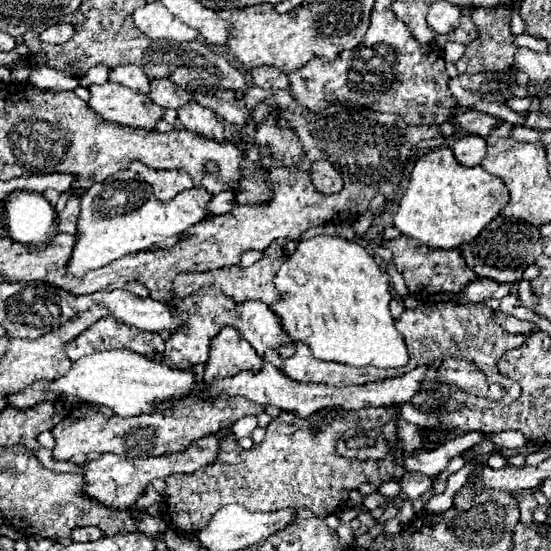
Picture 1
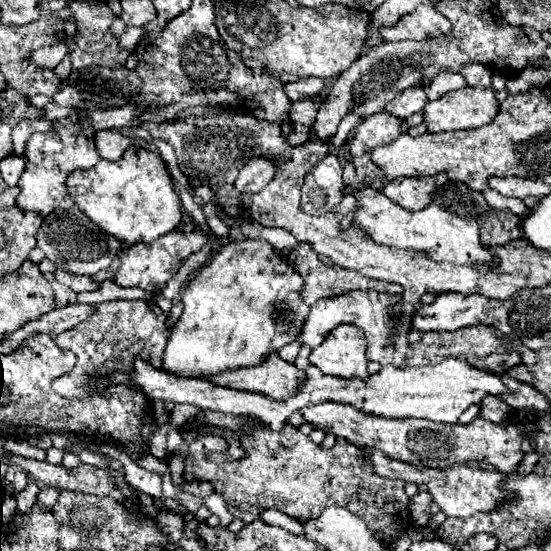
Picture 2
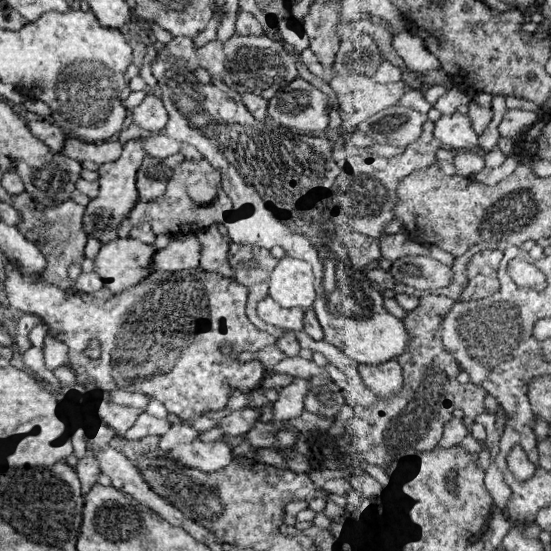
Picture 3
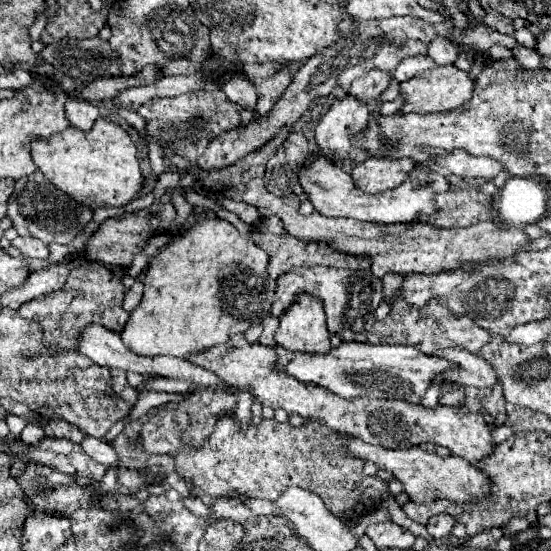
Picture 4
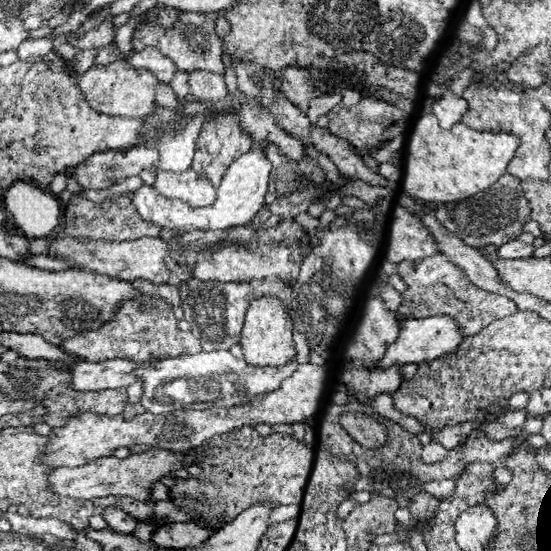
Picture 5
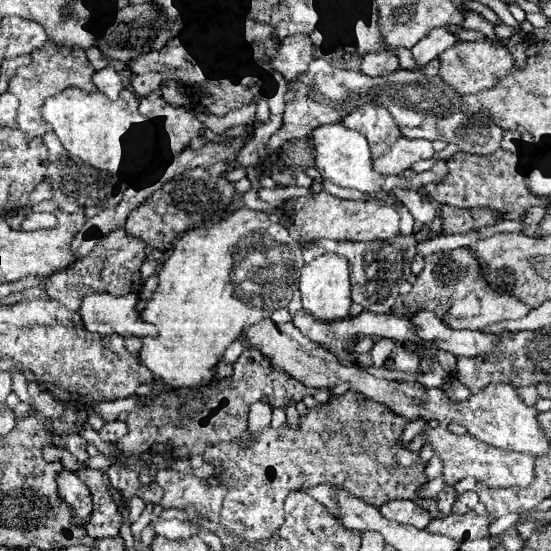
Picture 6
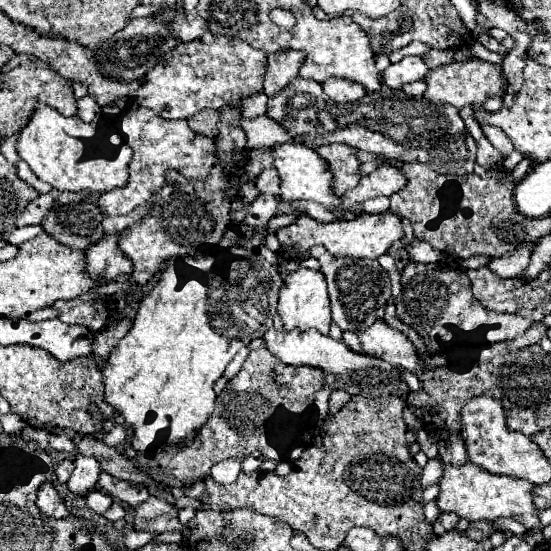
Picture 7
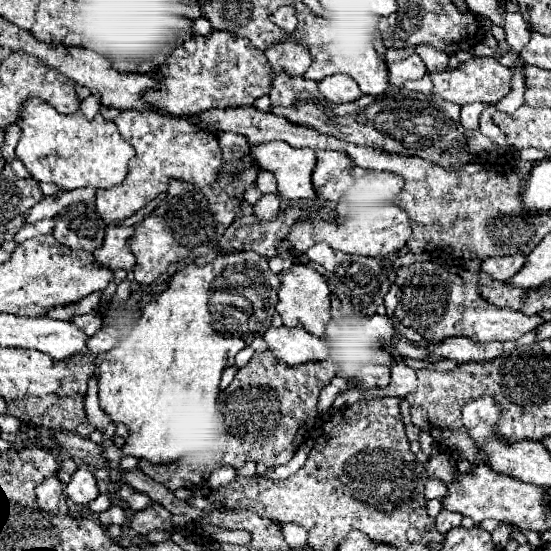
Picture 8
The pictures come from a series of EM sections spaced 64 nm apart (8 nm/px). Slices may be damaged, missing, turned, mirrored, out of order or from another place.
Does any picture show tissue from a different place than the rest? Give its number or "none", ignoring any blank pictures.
3

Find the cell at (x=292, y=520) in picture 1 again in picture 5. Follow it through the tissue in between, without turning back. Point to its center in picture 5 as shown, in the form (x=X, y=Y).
(x=239, y=540)

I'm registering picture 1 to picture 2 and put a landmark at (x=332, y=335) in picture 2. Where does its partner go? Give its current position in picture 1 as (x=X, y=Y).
(x=241, y=333)

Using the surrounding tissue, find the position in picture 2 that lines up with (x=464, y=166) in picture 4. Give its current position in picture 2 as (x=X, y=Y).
(x=498, y=185)

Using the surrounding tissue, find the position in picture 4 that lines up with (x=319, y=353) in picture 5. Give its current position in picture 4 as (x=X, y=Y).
(x=254, y=333)

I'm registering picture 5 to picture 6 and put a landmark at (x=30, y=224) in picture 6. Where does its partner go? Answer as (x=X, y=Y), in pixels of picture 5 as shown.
(x=533, y=254)

